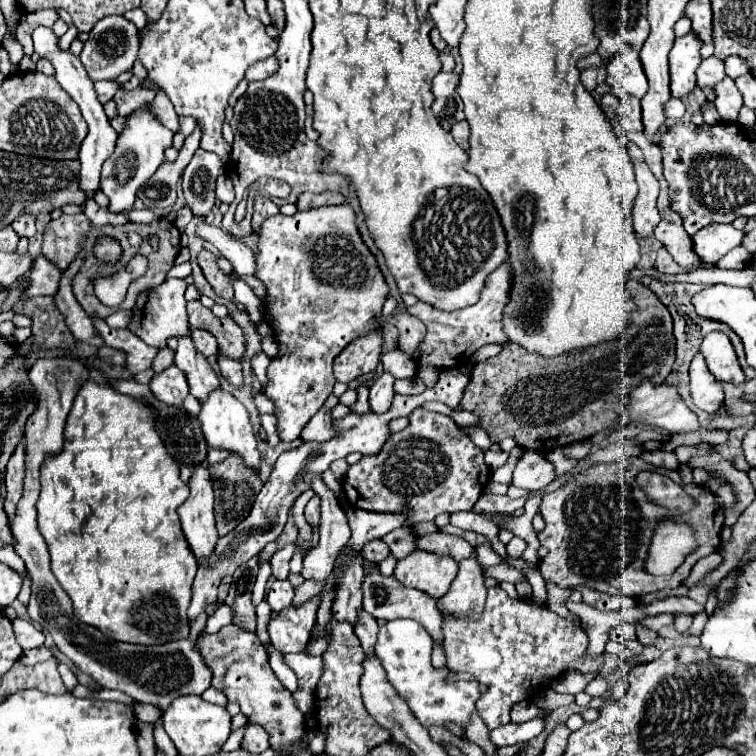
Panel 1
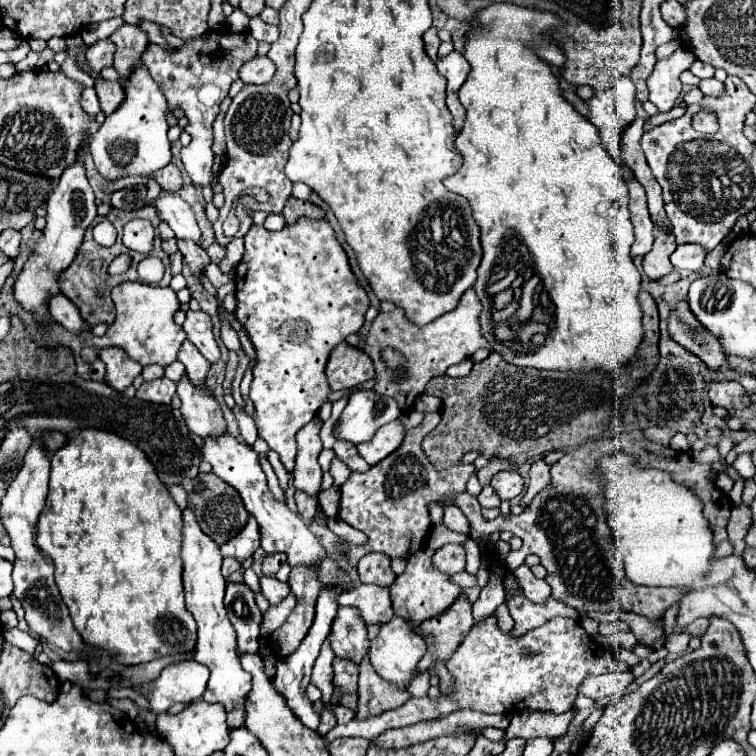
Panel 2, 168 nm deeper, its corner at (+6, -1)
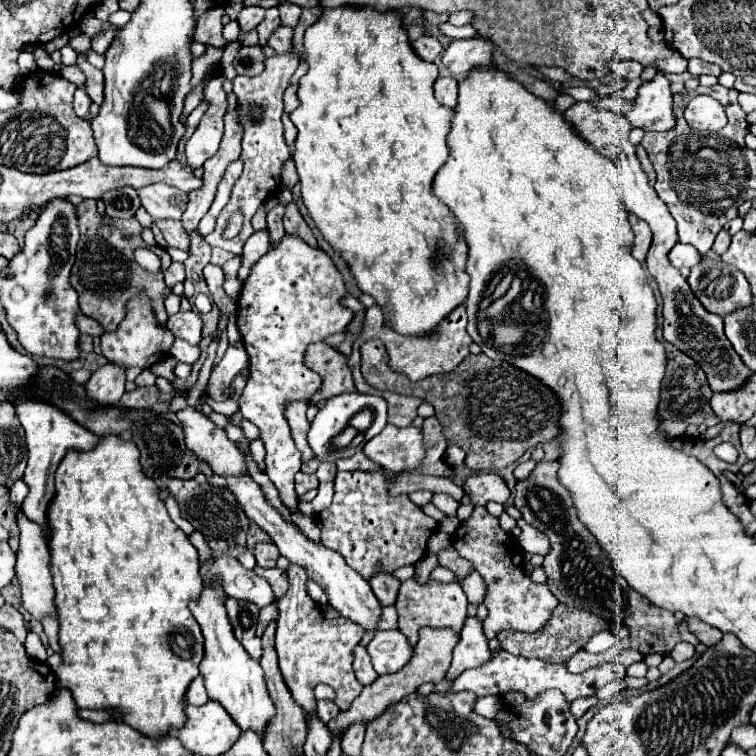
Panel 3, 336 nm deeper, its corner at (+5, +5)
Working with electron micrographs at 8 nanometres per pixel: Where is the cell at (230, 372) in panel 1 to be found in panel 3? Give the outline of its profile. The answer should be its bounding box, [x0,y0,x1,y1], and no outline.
[166,311,202,345]

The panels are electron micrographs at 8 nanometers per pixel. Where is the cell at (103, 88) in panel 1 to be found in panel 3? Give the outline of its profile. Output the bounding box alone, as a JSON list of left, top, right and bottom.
[74,87,92,117]

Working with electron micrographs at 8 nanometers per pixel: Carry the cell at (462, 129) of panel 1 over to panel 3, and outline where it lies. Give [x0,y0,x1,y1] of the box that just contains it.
[434,77,458,109]

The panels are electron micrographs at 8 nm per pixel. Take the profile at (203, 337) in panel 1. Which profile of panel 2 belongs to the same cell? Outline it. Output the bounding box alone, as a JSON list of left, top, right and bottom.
[177,341,209,387]

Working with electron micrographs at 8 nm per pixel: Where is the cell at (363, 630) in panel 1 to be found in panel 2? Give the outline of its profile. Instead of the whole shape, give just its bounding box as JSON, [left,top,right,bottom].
[355,657,409,721]

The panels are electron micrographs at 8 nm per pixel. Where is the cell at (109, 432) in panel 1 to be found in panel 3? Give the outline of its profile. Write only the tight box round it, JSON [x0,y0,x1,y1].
[46,435,202,735]

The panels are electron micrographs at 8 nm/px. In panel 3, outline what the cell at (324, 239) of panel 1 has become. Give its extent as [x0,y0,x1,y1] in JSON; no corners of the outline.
[236,233,354,509]

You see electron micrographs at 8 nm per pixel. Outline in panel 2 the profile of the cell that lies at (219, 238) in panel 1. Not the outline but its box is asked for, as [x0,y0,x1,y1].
[155,193,201,243]

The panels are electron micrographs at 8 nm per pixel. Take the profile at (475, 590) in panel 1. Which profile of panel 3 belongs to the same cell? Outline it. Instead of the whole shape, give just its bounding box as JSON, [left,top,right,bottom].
[328,627,458,733]

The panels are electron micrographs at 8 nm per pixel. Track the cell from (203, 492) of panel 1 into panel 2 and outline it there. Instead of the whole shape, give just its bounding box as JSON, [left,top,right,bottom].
[183,509,251,729]

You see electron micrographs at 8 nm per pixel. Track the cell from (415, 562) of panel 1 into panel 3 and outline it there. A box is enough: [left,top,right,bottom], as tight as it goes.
[396,577,466,647]

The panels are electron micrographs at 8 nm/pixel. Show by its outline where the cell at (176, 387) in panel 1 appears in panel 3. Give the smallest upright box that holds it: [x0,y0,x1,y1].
[120,385,160,409]

